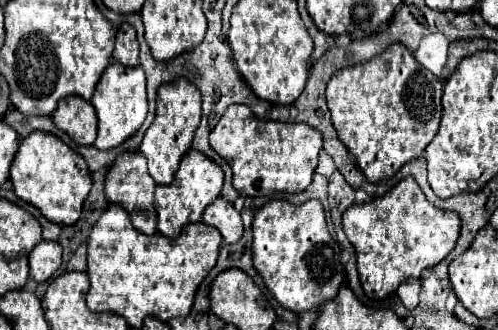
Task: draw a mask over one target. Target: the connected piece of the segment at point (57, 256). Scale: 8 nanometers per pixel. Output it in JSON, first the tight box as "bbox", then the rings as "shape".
{"bbox":[30,241,62,283],"shape":[[[42,241],[30,253],[30,277],[36,283],[52,279],[62,265],[62,247],[56,241]]]}

